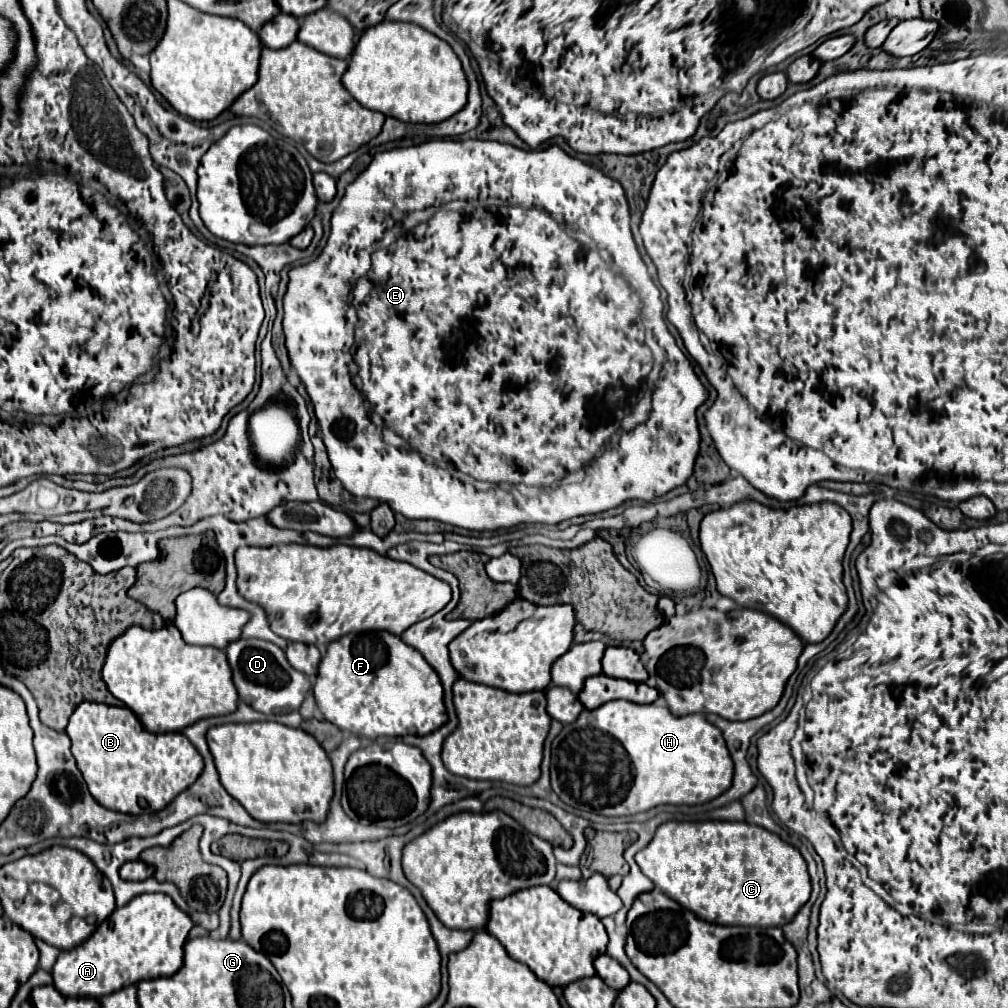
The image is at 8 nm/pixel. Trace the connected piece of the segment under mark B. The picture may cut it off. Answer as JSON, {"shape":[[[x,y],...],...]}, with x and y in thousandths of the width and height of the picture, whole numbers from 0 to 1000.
{"shape":[[[82,696],[70,708],[66,718],[66,730],[70,732],[70,746],[76,754],[76,762],[80,764],[90,790],[104,802],[124,806],[124,808],[150,808],[162,804],[178,786],[189,780],[193,772],[201,764],[201,752],[191,742],[191,738],[180,728],[150,728],[146,726],[136,710],[124,700],[108,700]]]}

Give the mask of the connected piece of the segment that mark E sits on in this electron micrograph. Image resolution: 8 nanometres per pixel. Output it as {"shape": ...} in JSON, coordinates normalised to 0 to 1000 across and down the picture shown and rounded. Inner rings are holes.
{"shape":[[[429,137],[416,145],[408,145],[408,147],[394,147],[394,149],[386,149],[386,151],[378,151],[378,153],[374,153],[372,157],[370,157],[370,161],[366,163],[366,167],[354,177],[354,179],[350,179],[346,185],[344,185],[344,190],[342,190],[342,194],[338,196],[338,200],[336,200],[336,204],[332,206],[332,210],[330,210],[330,216],[328,216],[328,232],[326,232],[326,238],[324,238],[324,244],[320,246],[320,250],[316,252],[316,256],[314,258],[311,258],[311,260],[307,260],[307,262],[301,262],[301,264],[295,264],[295,266],[289,266],[287,268],[287,284],[285,284],[285,290],[283,290],[283,294],[281,294],[281,304],[283,304],[283,312],[281,312],[281,329],[283,329],[283,343],[285,343],[285,347],[287,347],[287,355],[289,355],[289,361],[293,363],[293,367],[295,367],[295,371],[297,371],[297,375],[299,375],[299,379],[305,383],[305,389],[307,389],[307,393],[309,393],[309,399],[311,399],[311,405],[313,405],[313,413],[314,413],[314,417],[316,417],[316,427],[318,427],[318,435],[320,435],[320,438],[322,438],[322,442],[324,442],[324,448],[326,448],[326,456],[328,456],[328,460],[330,460],[330,466],[332,466],[332,472],[338,476],[338,480],[340,480],[340,484],[342,486],[346,486],[350,492],[364,492],[364,494],[374,494],[374,496],[378,496],[378,498],[384,498],[386,500],[386,504],[390,506],[390,508],[394,508],[394,510],[400,510],[402,514],[406,514],[406,516],[416,516],[416,514],[428,514],[428,516],[436,516],[436,518],[443,518],[443,520],[449,520],[449,522],[457,522],[457,524],[463,524],[463,526],[495,526],[495,524],[507,524],[507,522],[513,522],[513,520],[523,520],[523,518],[531,518],[531,520],[553,520],[553,518],[557,518],[557,516],[564,516],[564,514],[570,514],[570,512],[578,512],[578,510],[594,510],[594,508],[600,508],[600,506],[606,506],[606,504],[612,504],[614,500],[618,500],[620,496],[648,496],[648,494],[652,494],[652,492],[656,492],[656,490],[660,490],[660,488],[664,488],[664,486],[668,486],[668,484],[672,484],[672,482],[676,482],[676,480],[680,480],[682,478],[682,474],[688,470],[688,458],[689,458],[689,452],[691,452],[691,448],[693,448],[693,427],[691,427],[691,415],[689,415],[689,409],[691,409],[691,403],[695,403],[699,397],[701,397],[701,387],[699,387],[699,383],[693,379],[693,375],[689,373],[689,369],[688,369],[688,363],[686,363],[686,359],[684,359],[684,355],[674,347],[674,343],[670,341],[670,335],[664,331],[664,327],[662,327],[662,323],[660,323],[660,317],[658,317],[658,302],[656,302],[656,296],[654,296],[654,288],[652,288],[652,284],[648,282],[648,278],[644,276],[644,272],[642,272],[642,264],[638,262],[638,258],[636,258],[636,254],[634,254],[634,250],[632,250],[632,244],[630,244],[630,240],[628,240],[628,234],[626,234],[626,226],[624,226],[624,208],[622,208],[624,204],[622,204],[622,200],[620,200],[620,190],[618,190],[618,187],[616,187],[616,183],[612,181],[612,179],[606,179],[606,177],[602,177],[600,173],[596,173],[594,169],[590,169],[590,167],[586,167],[586,165],[582,165],[582,163],[578,163],[576,159],[572,159],[572,157],[566,157],[566,155],[563,155],[559,149],[555,149],[553,145],[547,145],[547,147],[541,147],[541,149],[517,149],[517,147],[511,147],[511,145],[505,145],[505,143],[497,143],[497,141],[487,141],[487,139],[457,139],[457,138],[438,138],[438,137]],[[485,194],[489,194],[491,198],[495,198],[497,202],[495,204],[487,204],[487,206],[471,206],[471,208],[467,208],[467,210],[436,210],[426,222],[418,222],[418,226],[412,226],[412,230],[410,230],[410,236],[396,236],[392,242],[388,242],[386,246],[378,246],[378,248],[374,248],[372,252],[370,252],[370,266],[364,270],[364,274],[360,274],[360,276],[356,276],[354,278],[354,284],[352,284],[352,296],[350,296],[350,280],[352,280],[352,268],[354,268],[354,252],[364,244],[364,242],[368,242],[368,240],[372,240],[372,238],[378,238],[380,236],[380,232],[388,226],[388,224],[392,224],[392,222],[398,222],[402,216],[404,216],[404,212],[408,212],[408,210],[412,210],[412,208],[420,208],[420,206],[426,206],[426,204],[432,204],[432,202],[443,202],[443,200],[447,200],[447,198],[463,198],[463,200],[467,200],[467,198],[475,198],[475,196],[485,196]],[[563,224],[564,226],[568,226],[567,230],[569,232],[569,236],[582,248],[591,248],[594,250],[595,254],[599,258],[599,248],[602,250],[606,250],[606,256],[608,256],[608,266],[610,266],[610,270],[612,272],[618,272],[618,276],[622,276],[622,280],[626,280],[626,286],[634,292],[634,296],[636,296],[636,302],[634,302],[634,296],[632,296],[632,292],[624,286],[624,282],[622,280],[616,280],[616,276],[608,270],[608,268],[604,268],[604,264],[594,256],[594,254],[588,254],[588,258],[582,258],[580,256],[580,252],[574,252],[574,246],[576,244],[572,244],[572,240],[570,238],[566,238],[566,234],[563,232]],[[350,302],[352,302],[352,306],[354,306],[354,313],[356,313],[356,319],[354,319],[354,323],[352,323],[352,337],[354,337],[354,343],[350,345],[350,351],[346,349],[346,345],[344,345],[344,335],[342,335],[342,325],[344,325],[344,313],[346,313],[346,310],[350,310]],[[632,302],[634,302],[634,312],[638,312],[638,321],[640,321],[640,325],[646,325],[646,329],[648,329],[648,333],[650,333],[650,337],[654,339],[654,343],[660,347],[660,351],[662,351],[662,357],[658,359],[658,369],[656,369],[656,373],[654,373],[654,377],[650,379],[650,387],[648,387],[648,407],[646,407],[646,411],[644,411],[644,415],[638,419],[638,421],[634,421],[630,427],[626,427],[626,429],[618,429],[616,431],[616,435],[614,435],[614,438],[612,440],[600,440],[606,433],[608,433],[608,429],[612,429],[614,427],[614,385],[632,385],[634,383],[634,379],[638,379],[638,375],[644,371],[644,367],[646,367],[646,363],[648,363],[648,353],[646,353],[646,347],[640,343],[640,325],[638,325],[638,321],[636,321],[636,317],[634,317],[634,313],[632,313]],[[350,353],[352,353],[352,357],[354,357],[354,361],[356,361],[356,373],[358,373],[358,377],[360,377],[360,389],[362,389],[362,393],[364,393],[364,397],[368,399],[368,403],[370,403],[370,407],[372,409],[376,409],[378,413],[380,413],[380,417],[382,417],[382,421],[388,425],[388,427],[392,427],[396,433],[400,433],[400,435],[404,435],[404,438],[410,442],[410,444],[406,444],[404,448],[400,448],[400,446],[396,446],[396,444],[392,444],[392,442],[386,442],[386,440],[382,440],[380,438],[380,433],[378,433],[378,427],[366,417],[366,411],[364,411],[364,405],[362,405],[362,397],[360,397],[360,393],[354,389],[354,385],[352,385],[352,381],[348,379],[348,369],[346,369],[346,361],[350,361],[352,357],[350,357]],[[422,450],[424,452],[428,452],[428,454],[432,454],[432,456],[441,456],[435,457],[433,460],[430,458],[426,458],[426,456],[422,456]],[[445,460],[449,460],[451,464],[455,464],[457,468],[461,468],[461,470],[467,470],[469,474],[473,474],[473,476],[479,476],[479,478],[487,478],[487,484],[483,484],[483,486],[475,486],[475,484],[471,484],[471,482],[467,482],[467,480],[461,480],[461,478],[457,478],[462,474],[461,471],[452,470],[453,465],[450,464],[450,472],[449,472],[449,463]],[[578,464],[578,468],[574,468],[574,472],[570,472],[570,474],[561,474],[563,470],[568,470],[568,468],[572,468],[572,466],[576,466]],[[511,480],[523,480],[523,482],[531,482],[531,484],[535,484],[535,490],[533,492],[521,492]]]}

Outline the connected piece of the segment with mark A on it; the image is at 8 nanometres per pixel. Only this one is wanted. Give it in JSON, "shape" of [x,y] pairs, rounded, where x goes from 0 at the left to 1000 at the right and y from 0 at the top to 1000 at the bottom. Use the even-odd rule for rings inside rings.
{"shape":[[[160,885],[138,887],[112,903],[90,931],[59,946],[51,964],[55,980],[64,988],[100,990],[140,972],[170,968],[182,958],[182,937],[189,921],[189,911],[174,899],[170,889]]]}

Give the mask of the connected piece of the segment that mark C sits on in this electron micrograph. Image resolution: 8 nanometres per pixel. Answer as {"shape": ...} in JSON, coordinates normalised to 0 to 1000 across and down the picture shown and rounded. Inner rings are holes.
{"shape":[[[660,815],[652,821],[644,839],[632,845],[630,855],[656,885],[674,895],[678,901],[689,905],[693,911],[709,917],[755,921],[779,919],[805,889],[805,871],[795,845],[777,835],[771,827],[741,815]]]}

